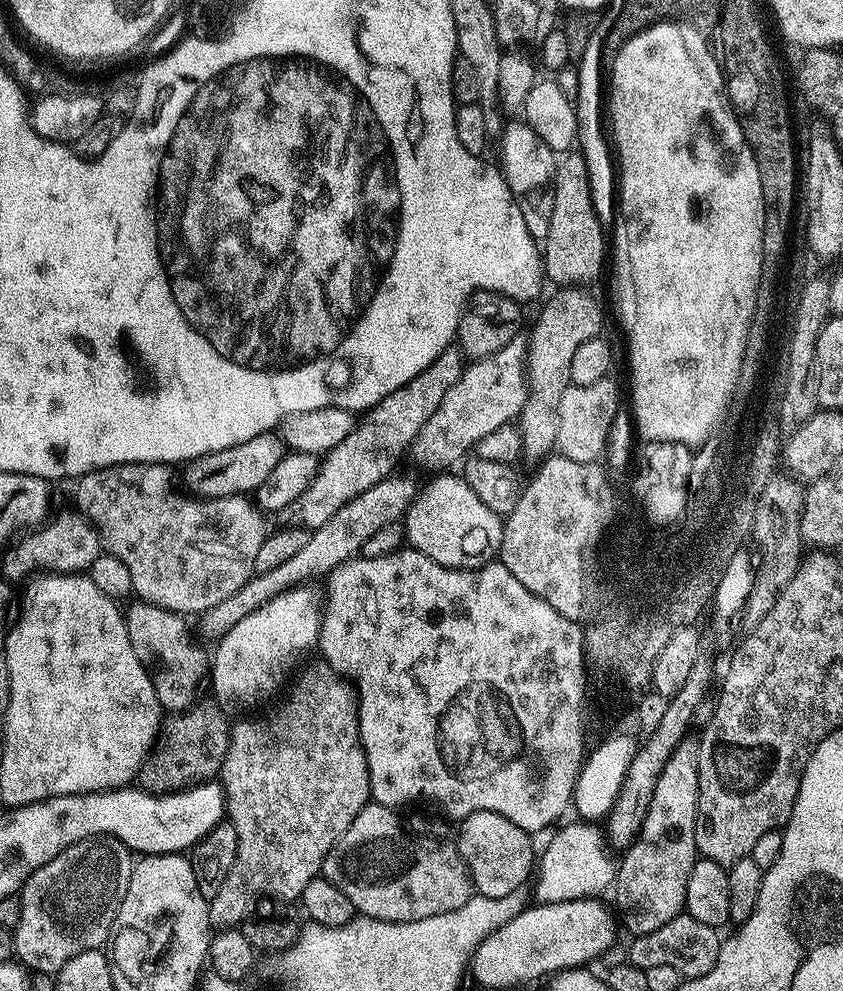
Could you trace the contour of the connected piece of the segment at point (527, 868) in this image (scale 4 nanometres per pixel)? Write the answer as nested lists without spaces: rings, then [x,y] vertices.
[[[472,812],[459,824],[460,833],[454,836],[454,843],[468,867],[473,889],[486,898],[506,898],[506,894],[521,891],[528,875],[531,877],[534,872],[533,837],[514,826],[510,818],[493,812]]]

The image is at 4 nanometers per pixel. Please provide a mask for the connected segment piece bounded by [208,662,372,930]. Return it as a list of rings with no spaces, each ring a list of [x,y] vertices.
[[[327,662],[312,664],[296,681],[291,681],[292,689],[284,700],[280,712],[273,716],[260,716],[257,720],[240,720],[231,725],[228,733],[228,749],[226,758],[220,767],[218,783],[224,789],[224,807],[226,809],[227,823],[234,826],[234,834],[238,834],[238,854],[234,858],[234,866],[230,866],[230,874],[226,882],[222,882],[222,890],[214,894],[214,898],[208,901],[208,917],[217,929],[234,928],[243,925],[244,921],[254,912],[255,898],[275,898],[280,902],[299,901],[302,890],[316,876],[321,875],[324,867],[324,859],[330,854],[330,850],[350,830],[354,818],[370,802],[372,787],[370,786],[370,774],[368,773],[368,759],[364,748],[360,744],[360,701],[355,687],[344,676],[331,668]]]

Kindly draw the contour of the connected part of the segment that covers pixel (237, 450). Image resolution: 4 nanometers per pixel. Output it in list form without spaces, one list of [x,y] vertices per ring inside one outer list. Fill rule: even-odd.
[[[271,431],[250,438],[250,442],[238,442],[238,446],[211,452],[198,460],[189,460],[185,467],[188,469],[184,472],[184,480],[189,486],[187,489],[197,497],[205,499],[255,493],[262,486],[262,482],[266,482],[266,477],[274,471],[274,466],[282,462],[285,451],[283,439],[275,431]]]

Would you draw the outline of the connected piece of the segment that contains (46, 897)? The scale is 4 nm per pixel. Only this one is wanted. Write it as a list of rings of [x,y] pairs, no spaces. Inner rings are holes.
[[[111,836],[79,840],[46,866],[34,870],[20,889],[20,920],[14,929],[16,956],[33,973],[54,974],[82,950],[103,949],[109,943],[122,898],[130,895],[134,853]]]

